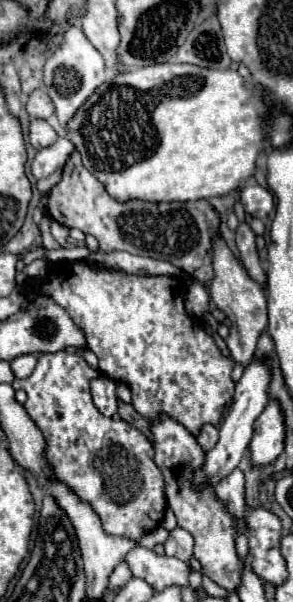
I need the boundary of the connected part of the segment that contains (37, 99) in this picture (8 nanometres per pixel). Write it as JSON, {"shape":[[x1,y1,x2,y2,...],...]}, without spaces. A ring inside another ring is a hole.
{"shape":[[35,89,29,95,29,101,27,101,29,117,33,117,33,119,47,119,49,115,53,115,53,111,55,111,55,107,53,107,49,95,43,89]]}

